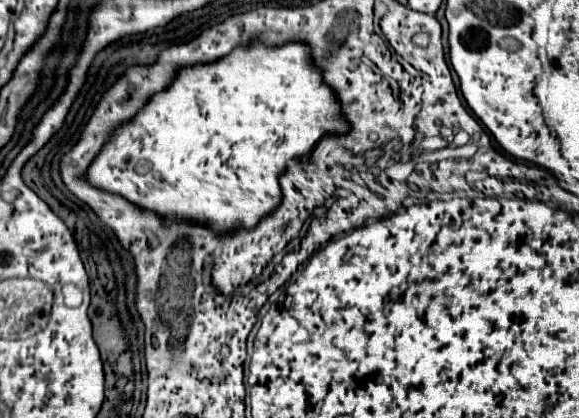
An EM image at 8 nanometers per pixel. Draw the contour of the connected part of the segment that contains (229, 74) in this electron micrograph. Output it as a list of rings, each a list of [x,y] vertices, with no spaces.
[[[253,39],[247,45],[237,45],[227,57],[219,57],[219,61],[213,61],[207,65],[203,65],[203,63],[183,65],[183,69],[179,69],[179,73],[175,73],[175,77],[173,77],[171,85],[167,85],[167,89],[153,93],[147,99],[147,105],[143,105],[143,109],[139,109],[139,113],[131,121],[125,121],[123,125],[117,125],[111,131],[111,137],[107,137],[107,145],[103,145],[103,149],[99,149],[99,153],[95,155],[95,161],[89,165],[83,179],[89,185],[95,185],[95,189],[103,189],[103,191],[115,193],[127,201],[133,201],[133,205],[137,205],[143,211],[151,211],[151,213],[159,215],[163,221],[195,223],[199,227],[213,231],[217,237],[223,237],[227,233],[235,233],[241,229],[253,229],[255,225],[259,225],[259,221],[263,217],[273,213],[281,205],[279,177],[283,175],[287,165],[291,161],[309,161],[311,149],[315,149],[315,145],[319,143],[321,137],[347,133],[347,129],[351,129],[351,123],[345,119],[345,113],[341,109],[341,101],[339,101],[337,93],[333,93],[331,85],[327,85],[327,81],[323,79],[323,69],[315,65],[313,49],[309,43],[287,41],[283,45],[267,45],[261,39]]]

